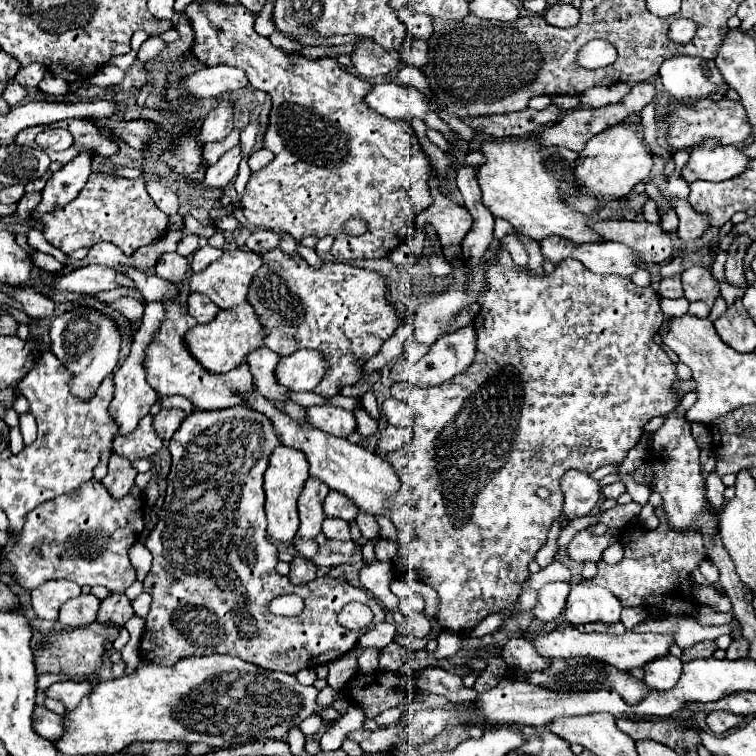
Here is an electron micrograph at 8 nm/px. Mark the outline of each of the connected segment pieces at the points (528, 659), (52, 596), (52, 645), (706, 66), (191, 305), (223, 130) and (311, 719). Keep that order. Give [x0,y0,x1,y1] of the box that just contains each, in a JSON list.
[[503,638,549,672],[31,580,81,620],[35,622,119,674],[661,54,723,102],[187,294,219,324],[199,100,233,142],[299,714,323,736]]

